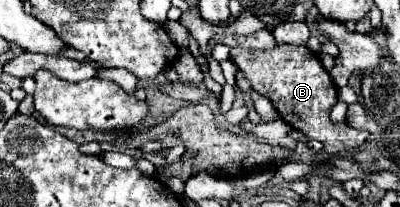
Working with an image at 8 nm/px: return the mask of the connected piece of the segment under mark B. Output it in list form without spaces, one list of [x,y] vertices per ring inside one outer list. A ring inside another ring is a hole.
[[[276,45],[268,51],[248,51],[236,47],[230,51],[230,59],[246,75],[252,89],[272,101],[280,117],[292,129],[302,131],[310,139],[322,141],[326,153],[346,153],[360,147],[368,139],[366,131],[358,131],[346,123],[332,123],[330,111],[338,101],[338,91],[330,79],[330,73],[322,67],[320,57],[308,47]]]

